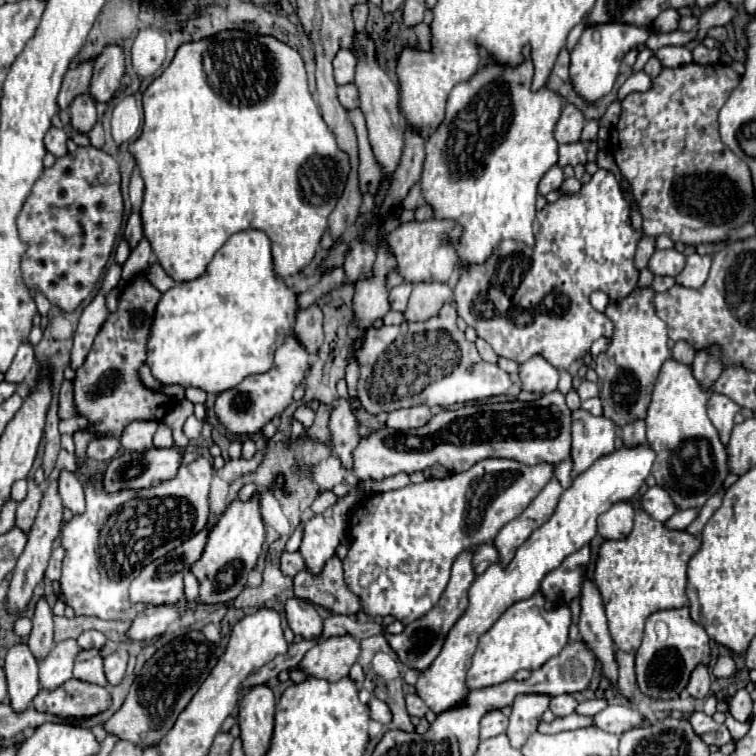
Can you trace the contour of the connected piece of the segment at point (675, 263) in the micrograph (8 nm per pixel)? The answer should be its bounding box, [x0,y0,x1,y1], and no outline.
[649,249,685,275]

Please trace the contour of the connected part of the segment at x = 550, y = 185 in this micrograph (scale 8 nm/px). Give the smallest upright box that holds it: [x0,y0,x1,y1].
[539,165,563,195]

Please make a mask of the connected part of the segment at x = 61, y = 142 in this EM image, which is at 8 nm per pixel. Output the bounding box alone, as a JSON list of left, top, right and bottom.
[45,127,67,157]

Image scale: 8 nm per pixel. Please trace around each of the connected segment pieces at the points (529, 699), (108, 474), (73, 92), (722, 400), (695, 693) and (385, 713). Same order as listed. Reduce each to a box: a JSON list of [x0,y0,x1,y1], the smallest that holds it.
[[507,695,549,749],[101,447,181,495],[57,61,93,109],[707,393,741,445],[687,667,711,699],[369,697,391,723]]

